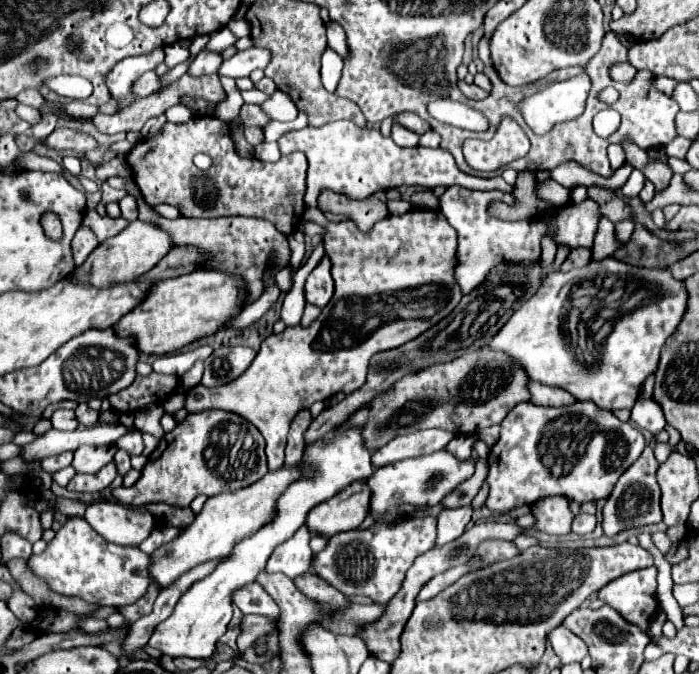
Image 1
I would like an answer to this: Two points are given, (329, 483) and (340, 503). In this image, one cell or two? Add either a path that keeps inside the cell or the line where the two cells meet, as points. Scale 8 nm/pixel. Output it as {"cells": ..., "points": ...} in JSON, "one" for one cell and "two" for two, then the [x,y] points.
{"cells":"two","points":[[306,525],[307,516],[315,506],[327,501],[331,496],[335,496],[343,488],[352,485],[353,482],[367,479]]}

